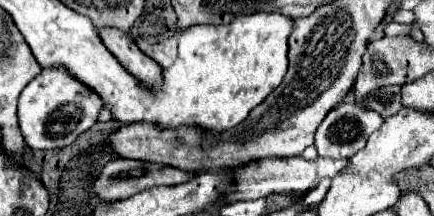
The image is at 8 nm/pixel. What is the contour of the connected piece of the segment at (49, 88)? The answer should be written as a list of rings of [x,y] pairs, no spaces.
[[[43,69],[21,93],[19,97],[19,129],[31,149],[63,149],[71,145],[83,131],[95,125],[101,111],[101,99],[85,87],[81,81],[75,81],[69,73],[61,69]]]

